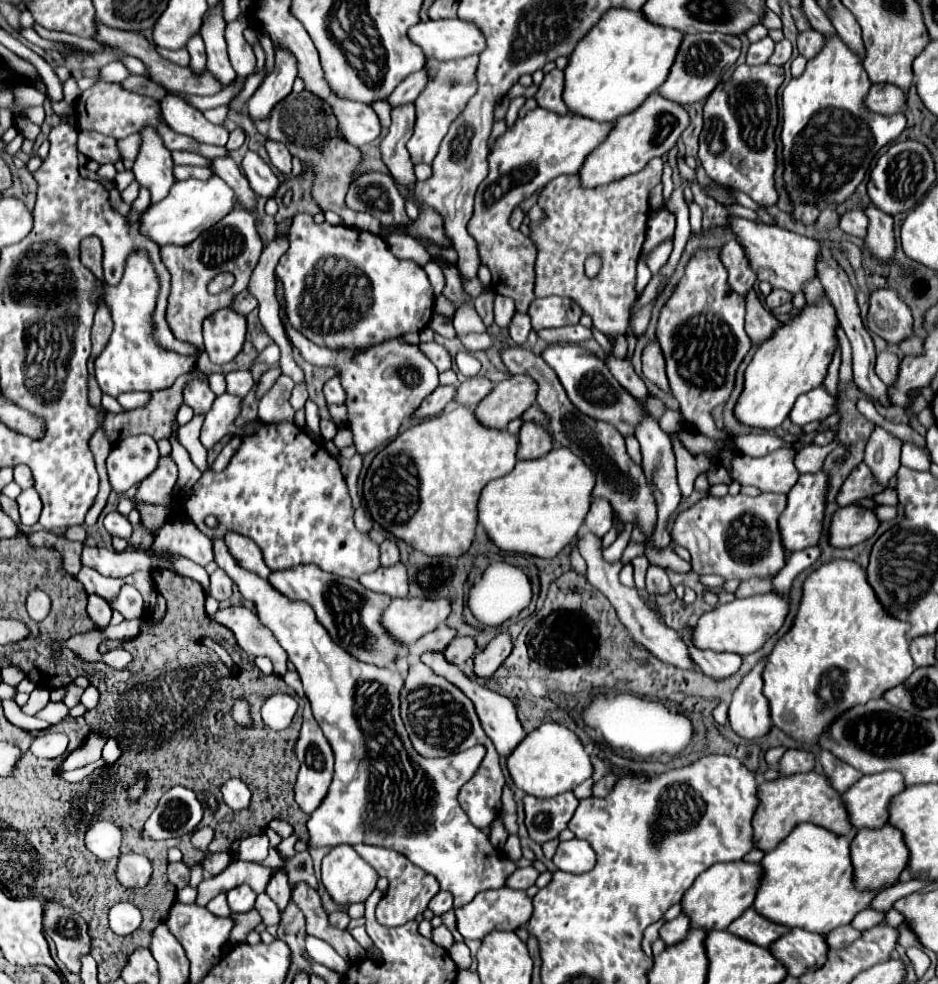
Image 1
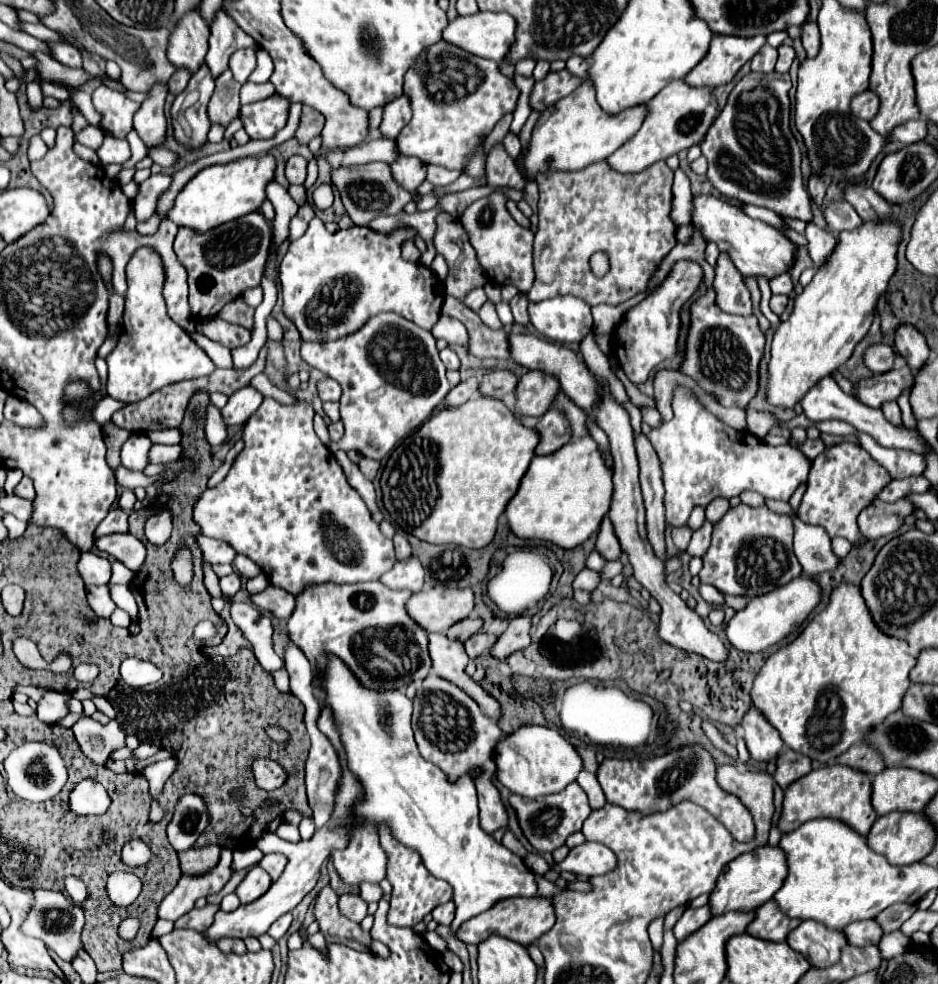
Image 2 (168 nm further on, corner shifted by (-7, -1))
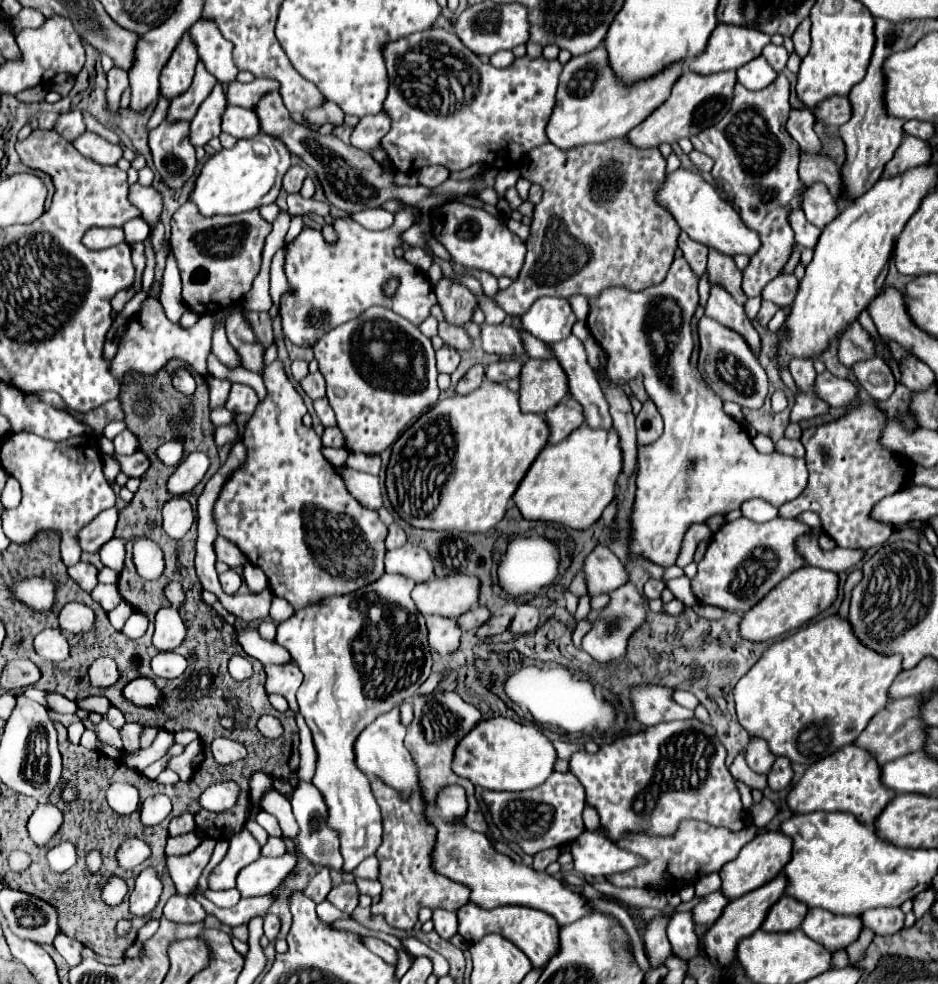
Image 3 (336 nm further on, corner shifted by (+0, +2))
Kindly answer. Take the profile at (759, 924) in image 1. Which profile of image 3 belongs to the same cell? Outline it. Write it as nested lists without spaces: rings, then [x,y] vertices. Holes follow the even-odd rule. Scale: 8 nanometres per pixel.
[[[781,896],[765,916],[761,930],[765,932],[789,932],[797,930],[807,914],[807,906],[799,904],[797,900],[791,900],[789,896]]]

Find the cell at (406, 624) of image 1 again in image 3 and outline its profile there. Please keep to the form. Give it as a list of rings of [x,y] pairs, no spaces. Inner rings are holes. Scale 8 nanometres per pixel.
[[[447,576],[421,582],[413,588],[411,598],[423,616],[437,614],[457,620],[479,598],[479,580],[475,576]]]

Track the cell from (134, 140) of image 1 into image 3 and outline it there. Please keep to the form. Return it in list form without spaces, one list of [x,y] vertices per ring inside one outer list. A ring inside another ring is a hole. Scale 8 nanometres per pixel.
[[[85,132],[83,136],[79,136],[79,140],[75,140],[73,146],[83,156],[87,156],[99,164],[115,164],[123,156],[123,150],[117,144],[107,142],[105,138],[97,136],[95,132]]]

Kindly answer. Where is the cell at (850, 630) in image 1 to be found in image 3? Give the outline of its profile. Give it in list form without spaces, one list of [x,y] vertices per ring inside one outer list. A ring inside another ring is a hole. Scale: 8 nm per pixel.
[[[833,614],[797,630],[765,650],[759,662],[733,688],[737,718],[751,736],[765,738],[775,756],[787,756],[791,762],[799,764],[813,764],[859,738],[869,720],[889,702],[889,686],[901,670],[899,654],[885,656],[867,648],[855,638],[851,622]]]

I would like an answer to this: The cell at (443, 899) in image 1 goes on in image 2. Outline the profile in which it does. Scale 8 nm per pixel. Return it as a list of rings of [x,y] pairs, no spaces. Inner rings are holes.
[[[448,901],[448,903],[444,903],[444,905],[438,905],[434,911],[432,911],[432,917],[434,917],[434,921],[438,923],[438,925],[450,925],[452,923],[452,919],[454,919],[454,903],[452,901]]]

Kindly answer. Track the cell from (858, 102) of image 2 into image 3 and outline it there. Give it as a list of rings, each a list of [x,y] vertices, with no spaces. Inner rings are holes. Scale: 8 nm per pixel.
[[[831,96],[815,108],[815,116],[821,124],[827,124],[829,128],[839,128],[851,118],[851,102],[847,96]]]

